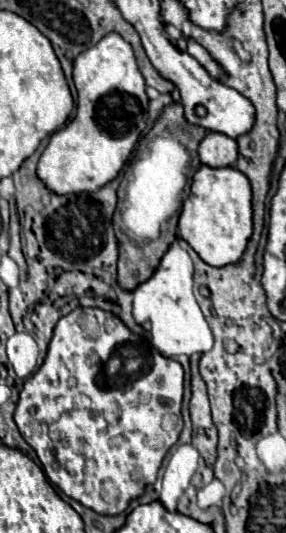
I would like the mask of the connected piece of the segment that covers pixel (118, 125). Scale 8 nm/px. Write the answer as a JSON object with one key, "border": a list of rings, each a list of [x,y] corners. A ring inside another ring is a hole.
{"border":[[[108,33],[94,47],[82,51],[74,59],[72,77],[78,91],[76,117],[64,129],[58,129],[50,137],[36,167],[38,179],[56,195],[90,193],[110,183],[120,173],[130,153],[134,151],[134,145],[138,143],[140,133],[144,131],[148,119],[148,97],[146,97],[144,77],[136,65],[136,57],[132,53],[130,43],[126,43],[118,33]]]}

